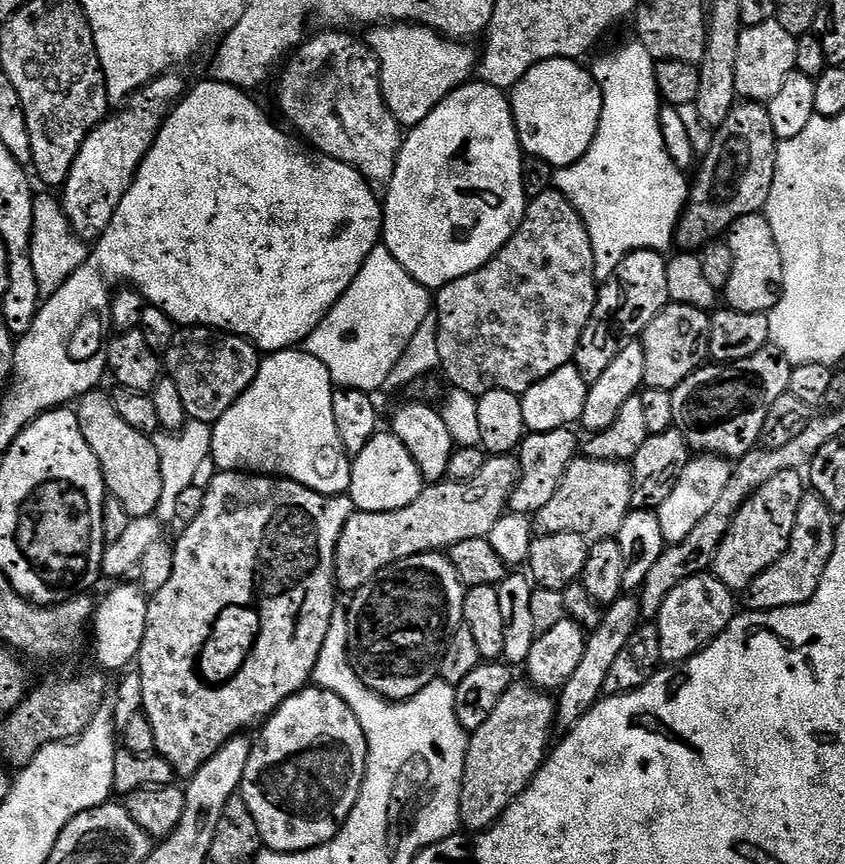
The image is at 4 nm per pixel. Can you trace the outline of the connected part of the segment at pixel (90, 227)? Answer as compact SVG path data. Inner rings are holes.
M169 70L132 93L123 101L121 112L113 111L88 135L86 142L82 142L82 150L78 150L78 158L74 158L68 180L62 186L64 212L81 240L95 241L106 226L110 226L110 218L114 218L126 190L130 190L136 171L160 133L164 120L185 95L184 80L178 73Z

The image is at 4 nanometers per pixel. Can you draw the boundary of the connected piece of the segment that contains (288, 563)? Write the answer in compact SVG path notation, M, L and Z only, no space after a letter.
M217 471L215 475L216 477L206 484L205 502L202 504L201 513L186 524L180 541L175 541L174 574L170 574L162 590L151 593L146 614L148 625L138 657L138 671L142 678L142 712L143 715L148 715L148 724L152 727L152 740L156 743L155 751L162 758L166 758L166 762L172 764L177 777L180 778L195 776L196 771L208 759L214 757L220 748L225 747L229 740L239 737L243 733L240 732L243 728L255 729L261 722L267 721L272 713L277 712L282 702L289 700L295 692L304 691L312 678L312 665L317 650L324 645L328 623L338 607L336 600L338 544L333 533L337 531L345 515L343 506L335 504L332 496L314 495L308 488L303 488L301 484L295 484L292 480L246 472Z

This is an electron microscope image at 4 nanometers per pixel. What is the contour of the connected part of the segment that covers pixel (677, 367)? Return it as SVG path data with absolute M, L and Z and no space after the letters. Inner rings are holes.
M668 303L644 326L642 343L646 354L644 382L649 388L674 389L709 359L711 315L703 308Z

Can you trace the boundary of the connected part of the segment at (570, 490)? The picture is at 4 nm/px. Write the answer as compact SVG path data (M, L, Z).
M601 458L573 460L566 470L554 497L533 517L539 535L554 533L580 534L586 541L611 540L621 529L624 515L632 508L632 470L627 463Z

